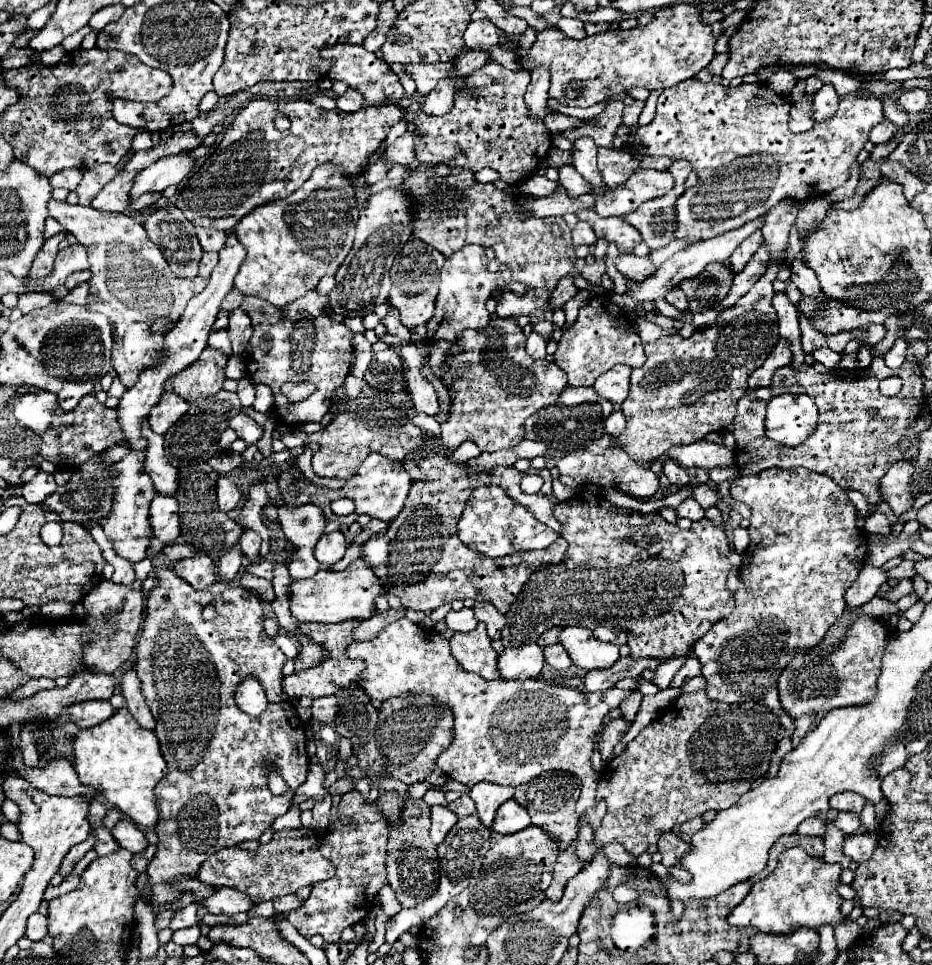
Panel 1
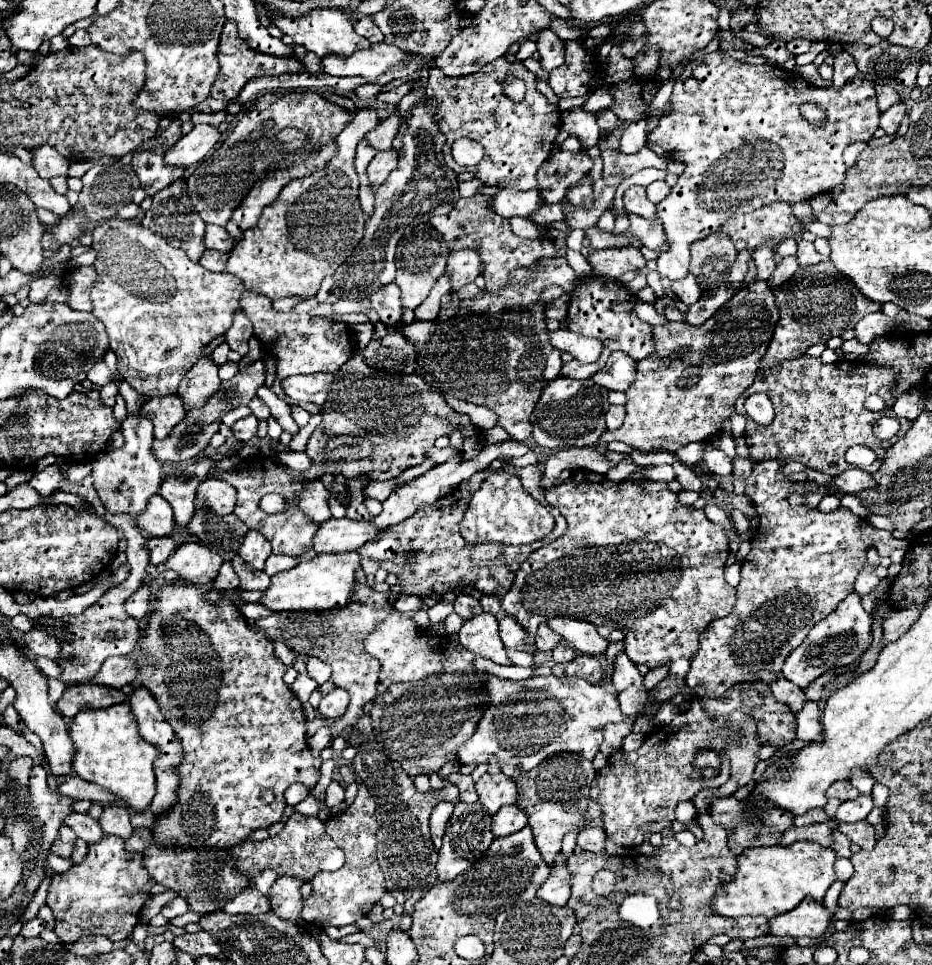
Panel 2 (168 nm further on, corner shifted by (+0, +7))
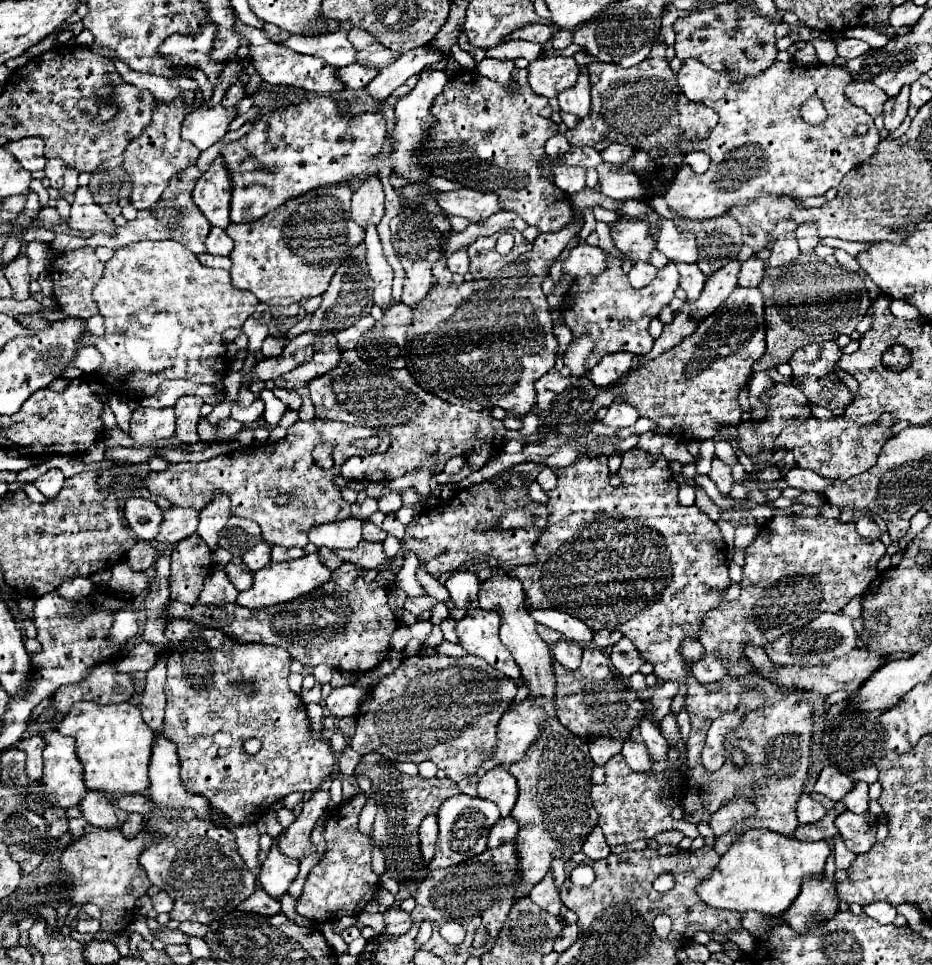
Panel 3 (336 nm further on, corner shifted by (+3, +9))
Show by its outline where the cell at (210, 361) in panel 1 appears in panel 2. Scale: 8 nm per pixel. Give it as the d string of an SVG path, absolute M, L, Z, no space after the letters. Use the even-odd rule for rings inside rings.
M199 359L191 371L183 377L177 395L183 401L185 411L191 411L191 407L203 407L207 397L211 397L219 389L219 375L217 375L217 365L211 359Z

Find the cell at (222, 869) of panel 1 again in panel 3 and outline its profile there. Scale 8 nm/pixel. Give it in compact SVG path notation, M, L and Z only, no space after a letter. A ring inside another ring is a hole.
M316 789L314 797L304 803L302 813L296 817L296 821L288 829L284 829L284 833L276 839L278 849L284 857L302 861L304 857L318 855L318 849L312 843L310 833L312 833L314 825L318 823L320 815L324 813L328 801L330 801L330 793L326 793L322 789Z

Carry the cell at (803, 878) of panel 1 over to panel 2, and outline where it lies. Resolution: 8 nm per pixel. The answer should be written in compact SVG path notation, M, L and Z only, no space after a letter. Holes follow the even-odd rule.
M795 841L787 847L749 847L737 857L735 879L719 887L717 895L711 901L711 909L723 917L763 915L771 919L795 909L805 895L811 895L815 901L823 901L825 891L837 879L833 871L835 859L837 855L833 849L811 841Z

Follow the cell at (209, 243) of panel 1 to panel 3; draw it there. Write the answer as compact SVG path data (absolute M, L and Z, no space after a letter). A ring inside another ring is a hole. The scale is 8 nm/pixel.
M212 227L210 235L206 237L206 251L214 255L230 255L232 251L232 239L224 229Z

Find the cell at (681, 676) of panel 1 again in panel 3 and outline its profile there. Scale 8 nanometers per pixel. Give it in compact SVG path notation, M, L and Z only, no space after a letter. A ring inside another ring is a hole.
M596 737L590 741L590 757L596 765L604 765L612 755L620 753L622 749L622 739L612 739L612 737Z

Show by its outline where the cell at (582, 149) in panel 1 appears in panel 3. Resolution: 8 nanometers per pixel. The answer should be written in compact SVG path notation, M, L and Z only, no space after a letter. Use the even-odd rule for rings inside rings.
M580 65L580 81L572 87L560 93L560 109L566 113L574 113L578 119L584 119L590 113L590 79L588 69Z

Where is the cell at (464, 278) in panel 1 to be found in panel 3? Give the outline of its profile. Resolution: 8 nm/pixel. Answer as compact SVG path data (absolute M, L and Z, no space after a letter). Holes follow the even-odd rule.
M464 249L452 253L450 259L448 259L448 269L450 269L452 273L466 275L466 273L468 273L468 253L466 253Z

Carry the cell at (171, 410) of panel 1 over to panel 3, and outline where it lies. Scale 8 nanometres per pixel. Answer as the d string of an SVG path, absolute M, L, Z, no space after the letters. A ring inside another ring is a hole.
M138 407L132 413L130 421L130 437L136 441L138 447L156 445L162 439L174 435L174 409L152 409L152 407Z

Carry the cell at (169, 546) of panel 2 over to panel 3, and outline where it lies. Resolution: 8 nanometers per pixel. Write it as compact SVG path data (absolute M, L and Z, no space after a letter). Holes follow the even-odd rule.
M138 541L134 545L134 549L130 549L128 555L126 555L128 565L134 571L146 571L148 567L152 567L156 563L158 557L160 557L160 553L156 551L154 543L144 543L144 541Z

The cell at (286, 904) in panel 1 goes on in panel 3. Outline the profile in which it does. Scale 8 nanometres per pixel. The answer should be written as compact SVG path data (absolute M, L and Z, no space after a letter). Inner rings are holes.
M274 839L274 845L258 875L264 891L272 899L280 899L296 877L298 877L298 861L284 861L284 857L280 857L280 853L276 853L276 839Z

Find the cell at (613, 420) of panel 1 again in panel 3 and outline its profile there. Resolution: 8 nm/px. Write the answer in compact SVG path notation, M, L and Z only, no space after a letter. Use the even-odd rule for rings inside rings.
M614 401L610 407L608 407L608 413L598 419L602 425L608 425L608 427L616 427L616 429L622 429L622 427L630 427L634 425L638 419L638 413L632 405L628 403L618 403Z

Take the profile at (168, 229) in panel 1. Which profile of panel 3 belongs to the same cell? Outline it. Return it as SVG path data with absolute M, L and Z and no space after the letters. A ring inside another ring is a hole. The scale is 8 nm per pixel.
M188 167L180 173L176 173L172 177L172 181L168 183L168 189L162 193L160 201L156 205L152 205L152 209L144 209L144 211L138 211L138 217L134 221L128 221L124 227L120 227L116 231L116 235L108 235L108 233L96 233L88 239L82 239L82 237L76 237L76 235L70 235L70 233L60 233L54 241L52 241L52 249L56 251L74 251L74 249L80 249L80 247L98 247L98 245L106 245L106 247L124 247L128 243L134 243L134 241L144 241L144 239L150 239L150 241L162 241L162 239L172 239L172 241L178 241L182 243L184 247L188 247L194 255L200 255L206 251L206 245L204 245L204 239L208 237L210 233L210 223L208 219L196 209L194 201L192 201L192 185L196 183L196 179L200 177L200 169L198 167Z

